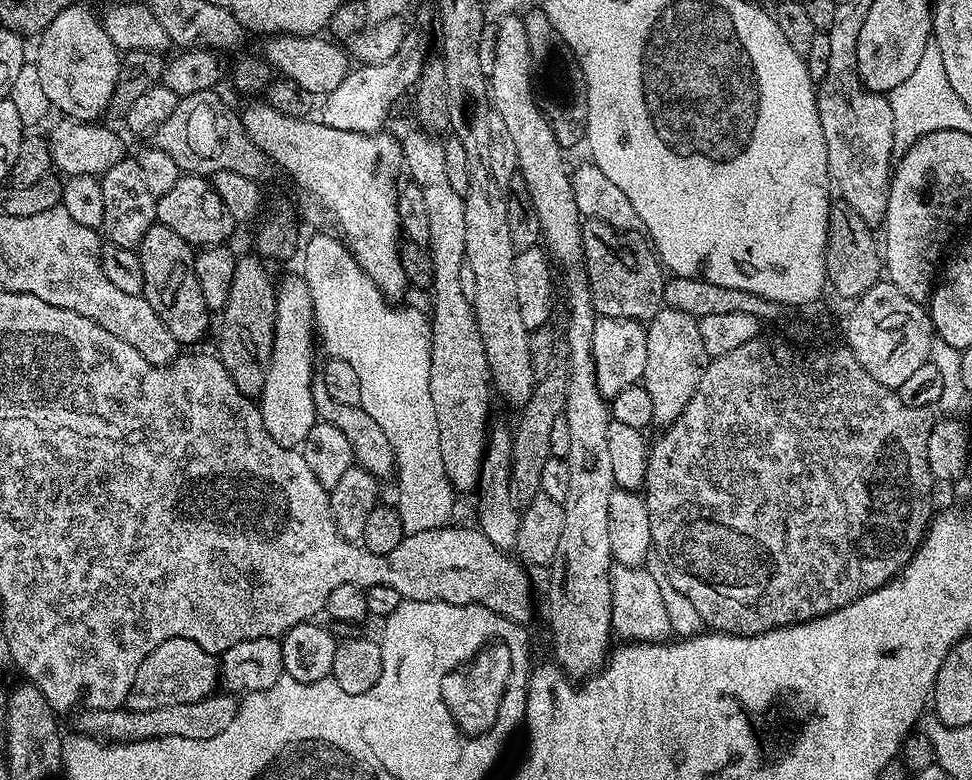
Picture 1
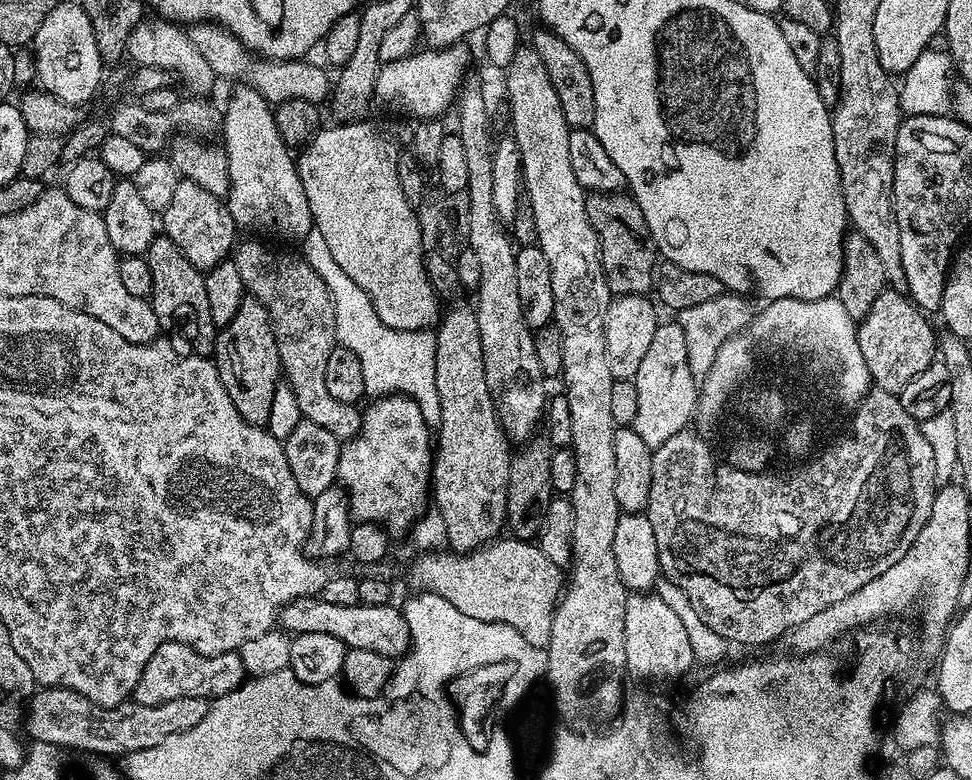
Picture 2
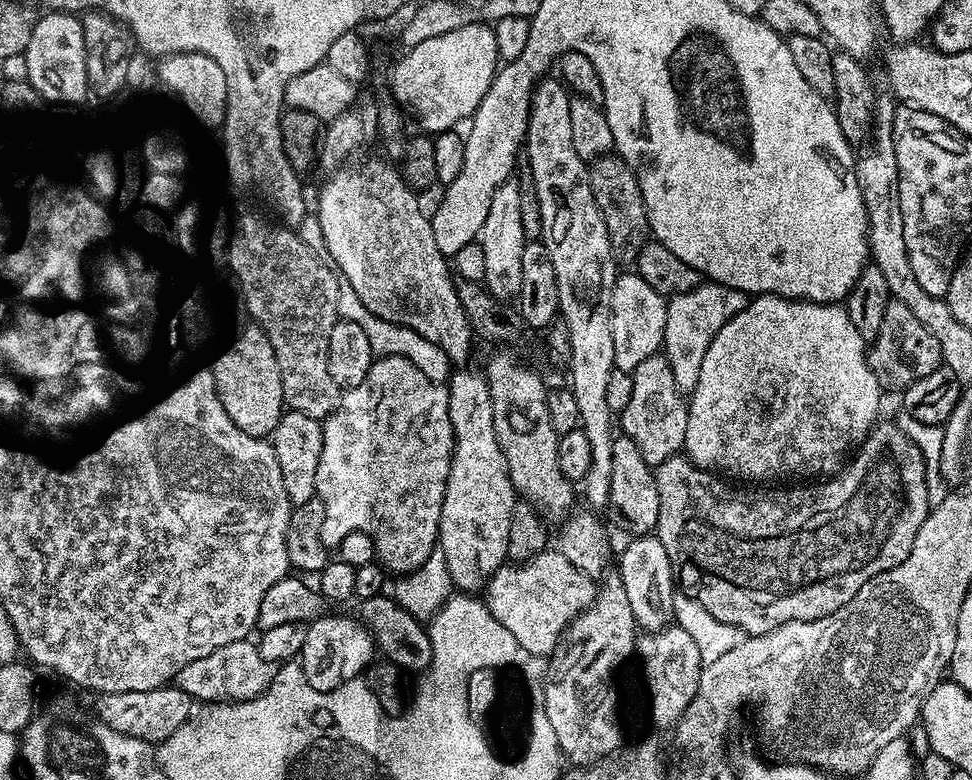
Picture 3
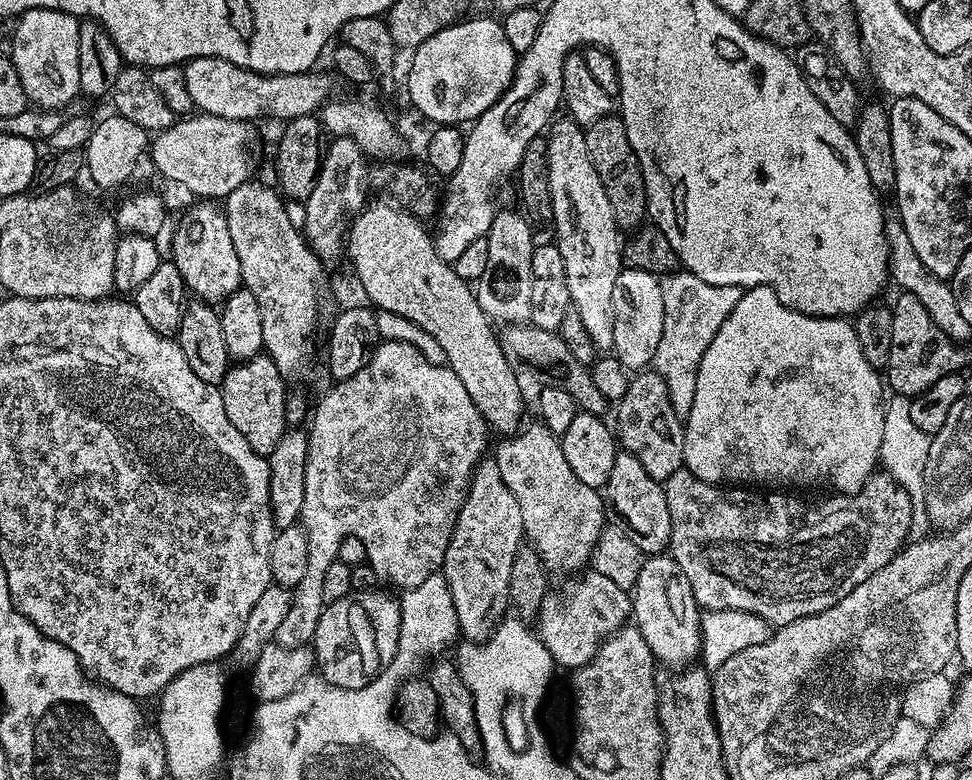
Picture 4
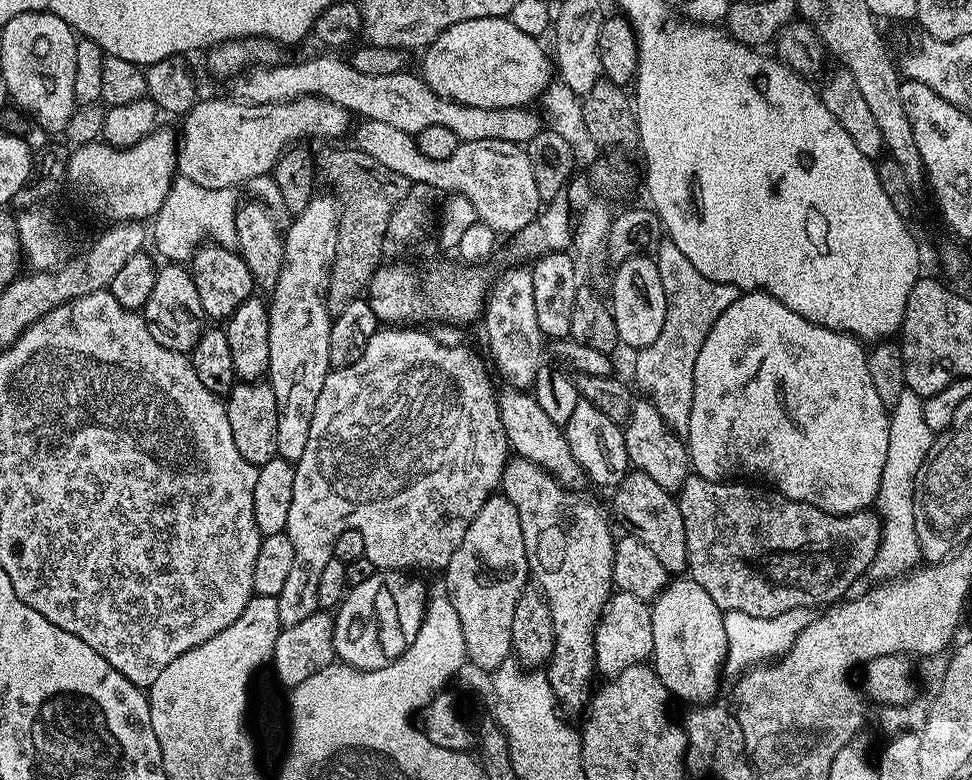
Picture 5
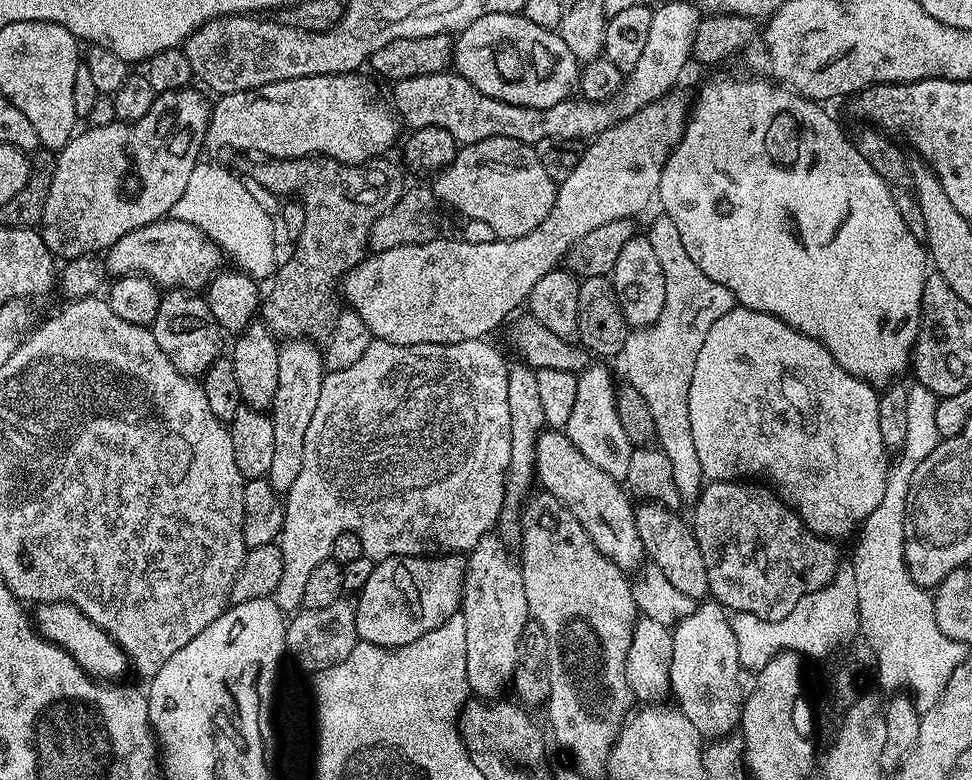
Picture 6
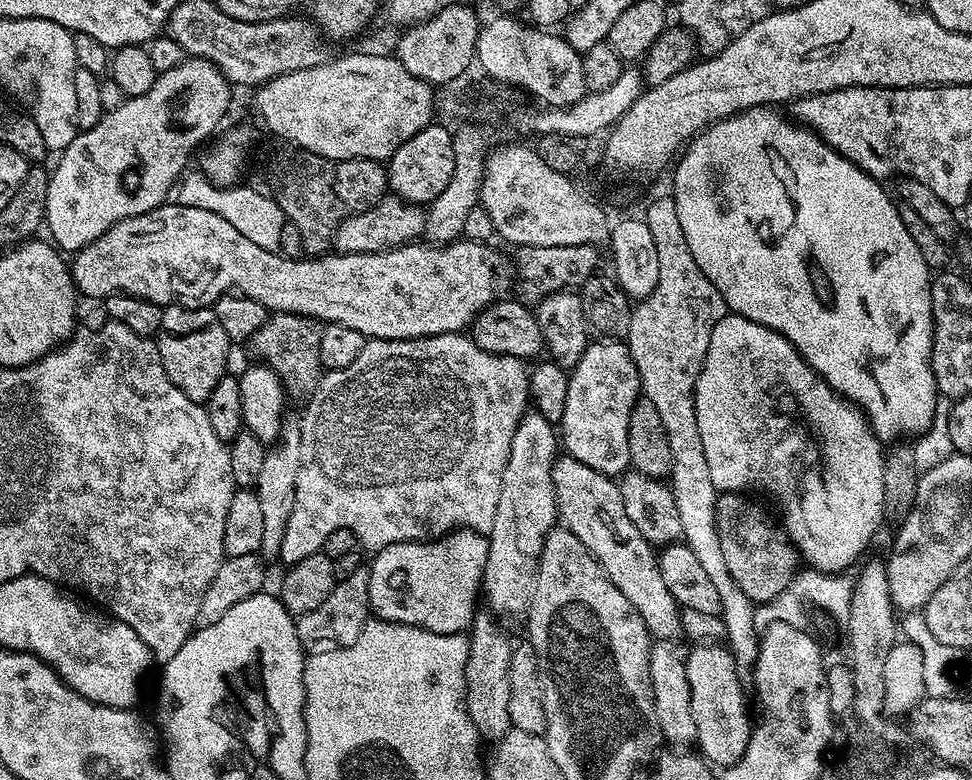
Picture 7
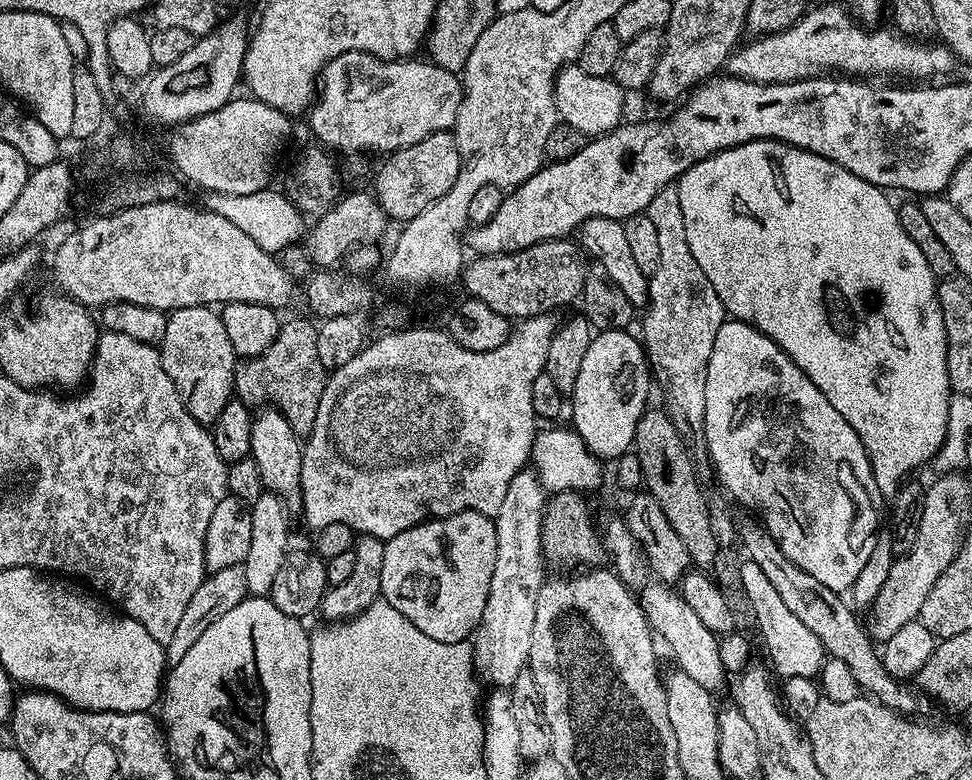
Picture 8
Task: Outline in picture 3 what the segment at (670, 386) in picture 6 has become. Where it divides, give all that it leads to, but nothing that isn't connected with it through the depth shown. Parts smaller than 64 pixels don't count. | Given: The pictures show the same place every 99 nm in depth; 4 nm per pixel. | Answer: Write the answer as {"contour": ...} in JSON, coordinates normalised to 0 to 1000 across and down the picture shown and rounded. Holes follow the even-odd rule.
{"contour":[[[722,362],[714,372],[706,372],[706,377],[698,377],[687,385],[681,455],[689,464],[689,474],[700,503],[711,505],[714,495],[718,495],[722,459],[726,459],[726,449],[730,449],[730,438],[735,438],[735,428],[739,428],[755,403],[764,397],[770,386],[771,381],[763,372],[736,362]]]}

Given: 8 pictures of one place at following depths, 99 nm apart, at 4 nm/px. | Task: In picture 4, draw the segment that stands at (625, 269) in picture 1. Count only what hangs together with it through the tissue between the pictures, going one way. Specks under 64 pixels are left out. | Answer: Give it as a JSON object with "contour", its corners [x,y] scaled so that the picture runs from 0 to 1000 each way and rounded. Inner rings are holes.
{"contour":[[[634,146],[615,151],[615,156],[604,160],[601,176],[607,208],[611,208],[611,218],[615,218],[615,228],[619,228],[623,254],[628,254],[628,269],[632,269],[634,291],[639,295],[645,292],[653,295],[659,291],[667,277],[665,238],[656,203],[650,196],[648,177],[644,177],[644,162],[641,154]]]}

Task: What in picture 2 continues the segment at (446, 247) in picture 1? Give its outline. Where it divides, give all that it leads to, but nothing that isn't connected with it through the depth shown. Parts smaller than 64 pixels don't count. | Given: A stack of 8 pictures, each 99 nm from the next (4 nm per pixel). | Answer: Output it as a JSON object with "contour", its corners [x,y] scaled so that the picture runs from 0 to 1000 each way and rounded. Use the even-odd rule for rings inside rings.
{"contour":[[[470,388],[456,401],[451,412],[449,428],[449,463],[447,490],[451,490],[453,542],[447,564],[443,635],[447,651],[459,669],[459,697],[464,706],[474,710],[487,708],[498,697],[505,697],[520,681],[523,664],[523,614],[527,579],[525,565],[514,546],[510,522],[500,495],[500,474],[496,469],[496,428],[492,423],[489,394]]]}

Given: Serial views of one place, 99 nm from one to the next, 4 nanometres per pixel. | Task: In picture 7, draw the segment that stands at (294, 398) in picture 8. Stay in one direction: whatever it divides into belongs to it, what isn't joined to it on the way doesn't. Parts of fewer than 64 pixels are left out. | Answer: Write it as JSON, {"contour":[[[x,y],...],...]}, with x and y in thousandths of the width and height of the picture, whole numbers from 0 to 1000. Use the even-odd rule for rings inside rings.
{"contour":[[[282,400],[262,428],[257,445],[264,463],[280,472],[289,487],[289,495],[297,509],[320,509],[329,494],[331,473],[329,469],[330,417],[320,405],[308,405],[297,400]]]}

